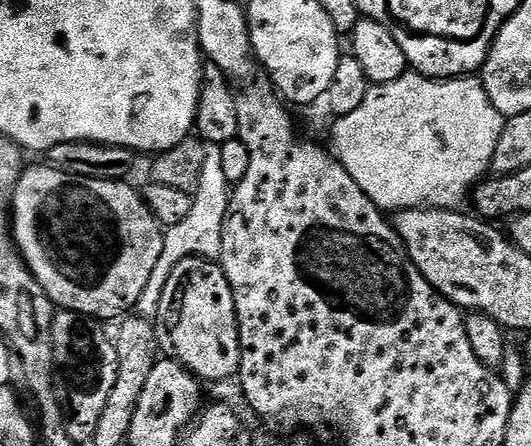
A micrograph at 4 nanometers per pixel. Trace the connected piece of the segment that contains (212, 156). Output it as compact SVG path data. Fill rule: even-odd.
M205 144L205 163L201 167L201 179L191 198L189 215L185 215L181 223L170 226L164 232L161 259L157 259L157 267L153 267L153 275L149 275L149 283L145 283L145 291L141 291L141 299L137 306L138 316L148 319L154 319L157 316L161 303L161 291L165 291L165 283L169 283L169 275L173 275L173 267L177 267L181 259L186 257L219 258L223 242L223 224L231 202L232 188L225 179L225 167L221 163L221 145Z

